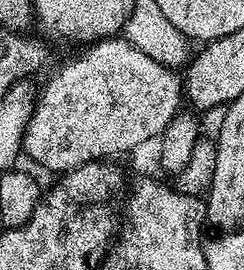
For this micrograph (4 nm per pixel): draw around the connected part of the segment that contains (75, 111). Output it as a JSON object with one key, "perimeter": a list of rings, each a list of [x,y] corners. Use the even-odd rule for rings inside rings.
{"perimeter":[[[119,36],[110,37],[102,41],[89,44],[85,53],[77,55],[73,61],[68,61],[48,82],[44,85],[44,90],[39,90],[36,106],[32,111],[32,118],[28,124],[28,130],[24,136],[24,153],[36,165],[41,165],[44,169],[49,169],[55,175],[63,175],[69,173],[72,169],[82,167],[91,161],[103,161],[105,159],[120,159],[123,153],[132,153],[135,149],[143,147],[147,141],[155,142],[163,133],[164,128],[170,123],[170,119],[174,119],[177,113],[182,109],[182,98],[185,96],[184,81],[181,74],[175,69],[168,69],[162,63],[158,63],[154,59],[150,59],[148,55],[142,55],[142,51],[138,51],[138,47],[131,45],[127,39],[121,39]]]}

